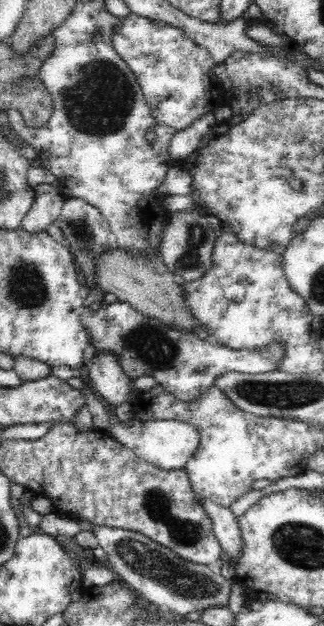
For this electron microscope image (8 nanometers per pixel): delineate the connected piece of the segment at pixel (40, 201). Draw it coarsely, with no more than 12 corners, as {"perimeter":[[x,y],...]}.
{"perimeter":[[51,184],[35,186],[35,203],[22,228],[46,231],[59,219],[66,196]]}

